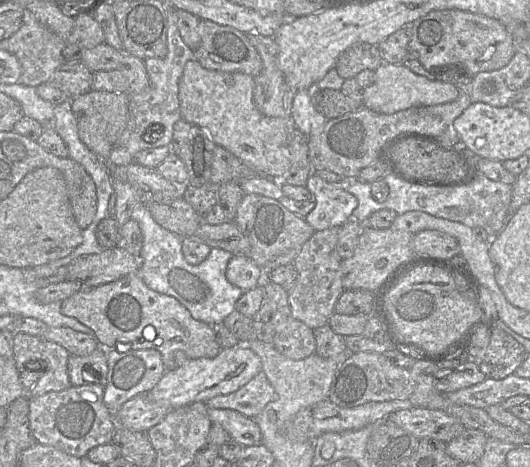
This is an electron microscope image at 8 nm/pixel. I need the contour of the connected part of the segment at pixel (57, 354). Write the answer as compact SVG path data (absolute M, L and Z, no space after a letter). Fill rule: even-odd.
M42 338L41 357L46 363L46 372L28 393L40 396L48 392L57 392L71 386L67 364L70 354L60 345Z

